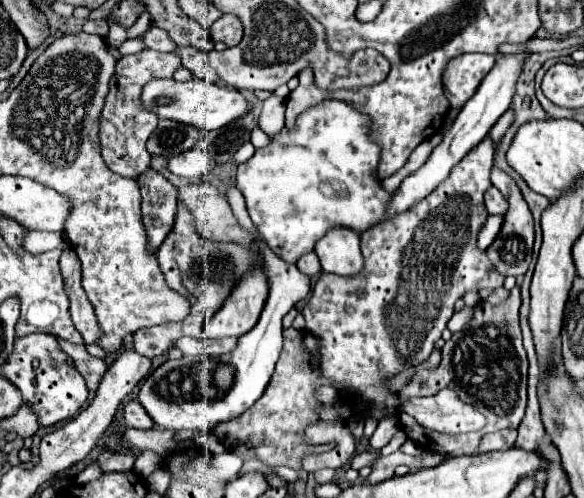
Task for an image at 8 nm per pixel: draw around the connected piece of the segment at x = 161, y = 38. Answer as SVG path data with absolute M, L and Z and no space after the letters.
M150 26L142 34L142 42L144 42L144 48L158 50L158 52L174 52L174 48L176 48L176 44L166 34L166 30L158 30L156 26Z

